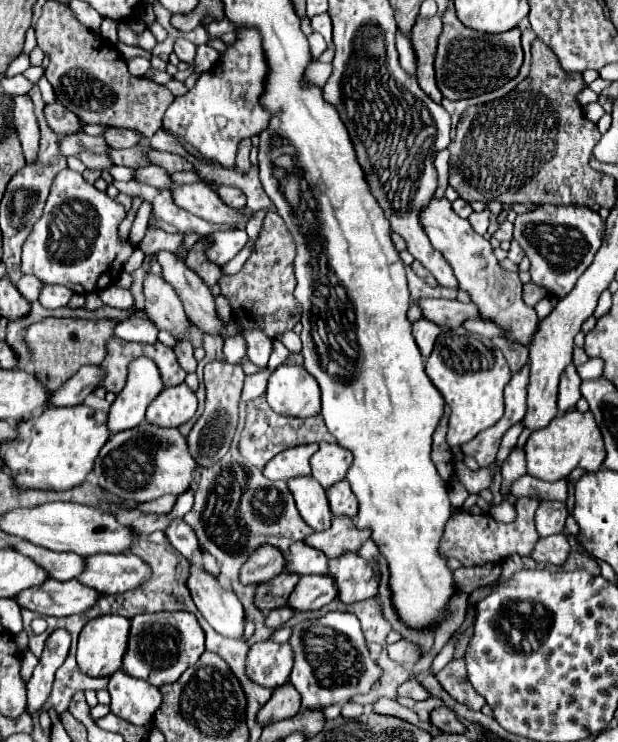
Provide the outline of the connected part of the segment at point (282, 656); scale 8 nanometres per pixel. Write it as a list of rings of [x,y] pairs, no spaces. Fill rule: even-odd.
[[[274,640],[256,642],[246,654],[246,676],[264,686],[278,688],[288,682],[294,666],[294,650],[290,644],[278,644]]]

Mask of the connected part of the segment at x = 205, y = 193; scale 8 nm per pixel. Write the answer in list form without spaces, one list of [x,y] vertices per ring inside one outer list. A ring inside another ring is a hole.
[[[204,182],[194,184],[176,184],[172,186],[172,200],[178,208],[192,212],[208,222],[214,224],[232,224],[232,222],[246,222],[248,216],[238,214],[234,208],[226,206],[218,194]]]

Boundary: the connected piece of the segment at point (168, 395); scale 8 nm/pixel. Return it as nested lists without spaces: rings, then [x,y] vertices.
[[[186,386],[164,388],[148,406],[146,420],[156,426],[180,426],[196,412],[196,394]]]

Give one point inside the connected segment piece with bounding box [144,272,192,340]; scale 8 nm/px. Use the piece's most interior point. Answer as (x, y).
(164, 309)

